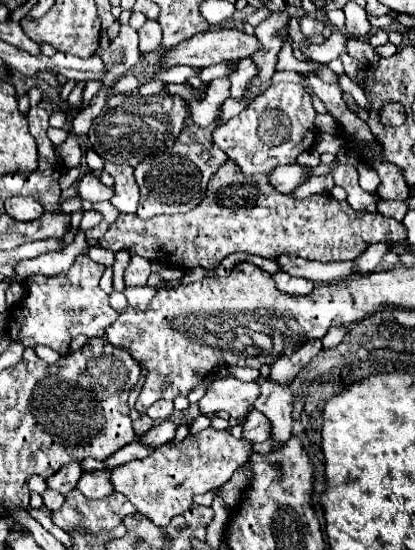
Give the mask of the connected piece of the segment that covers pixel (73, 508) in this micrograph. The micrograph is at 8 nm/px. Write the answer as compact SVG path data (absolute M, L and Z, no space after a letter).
M73 490L65 498L63 508L53 512L53 522L65 532L71 532L77 526L89 528L89 532L115 528L125 516L135 514L135 506L119 492L113 492L103 500L89 500L81 496L81 492Z

